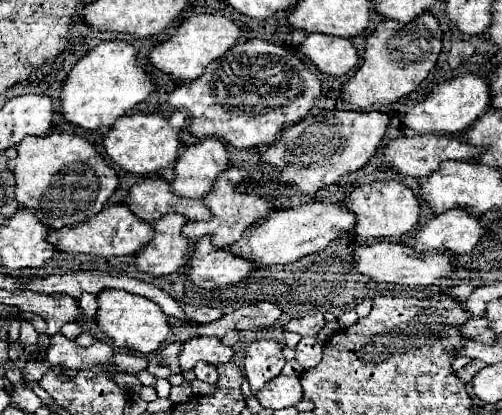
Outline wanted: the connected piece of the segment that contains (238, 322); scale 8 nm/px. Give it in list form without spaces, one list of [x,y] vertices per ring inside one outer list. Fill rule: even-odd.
[[[260,301],[260,303],[240,307],[240,309],[224,315],[222,319],[218,319],[214,323],[202,325],[200,335],[216,335],[216,337],[222,339],[228,329],[258,331],[258,329],[264,329],[264,327],[270,327],[280,315],[282,315],[282,311],[274,303]]]

